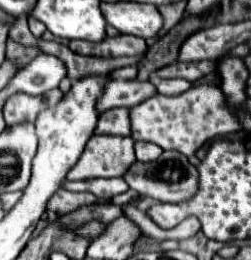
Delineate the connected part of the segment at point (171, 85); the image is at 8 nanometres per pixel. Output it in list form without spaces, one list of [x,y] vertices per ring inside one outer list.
[[[151,74],[149,80],[155,84],[155,88],[159,88],[157,92],[159,92],[159,94],[165,94],[165,96],[183,94],[183,92],[187,92],[187,90],[193,86],[193,84],[187,82],[187,80],[179,80],[179,78],[175,78],[175,80],[163,80],[163,78],[155,76],[155,74]]]

